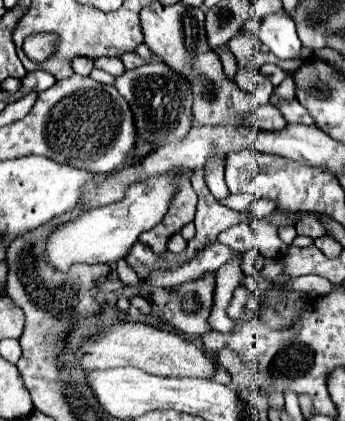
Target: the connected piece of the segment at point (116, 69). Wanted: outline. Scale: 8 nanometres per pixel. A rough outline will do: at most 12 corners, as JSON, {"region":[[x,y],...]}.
{"region":[[100,58],[96,68],[106,70],[112,76],[126,72],[122,60]]}

